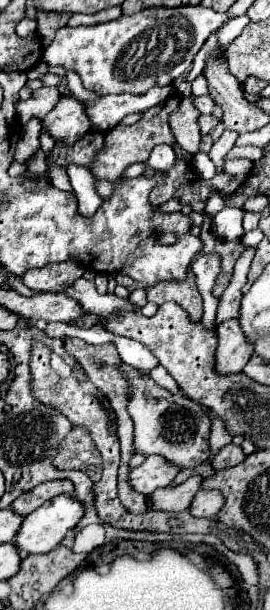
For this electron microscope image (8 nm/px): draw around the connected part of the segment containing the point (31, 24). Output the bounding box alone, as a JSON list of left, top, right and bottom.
[16,17,37,38]

